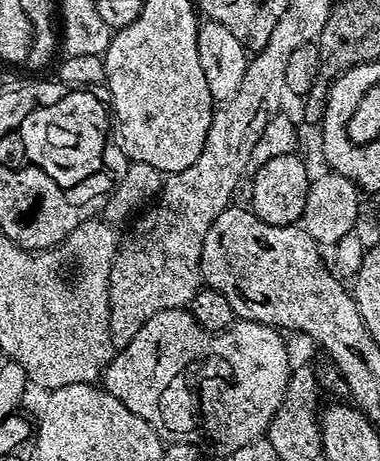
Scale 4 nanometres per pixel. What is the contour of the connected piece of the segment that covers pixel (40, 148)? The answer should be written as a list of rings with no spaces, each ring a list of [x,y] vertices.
[[[70,95],[54,109],[30,115],[22,129],[28,153],[62,185],[76,183],[98,165],[100,155],[100,99]]]

